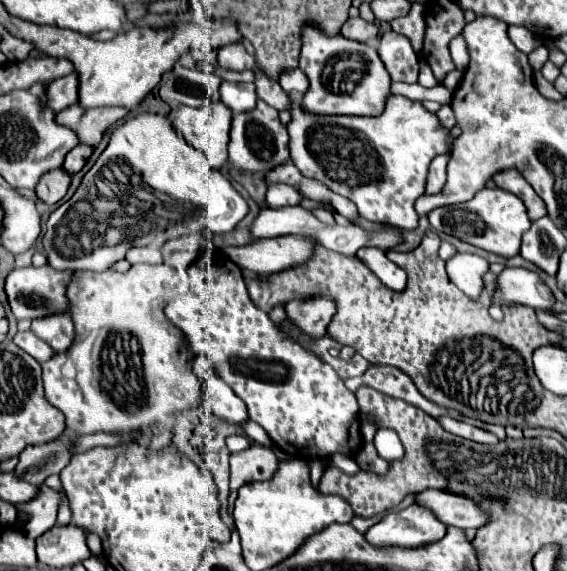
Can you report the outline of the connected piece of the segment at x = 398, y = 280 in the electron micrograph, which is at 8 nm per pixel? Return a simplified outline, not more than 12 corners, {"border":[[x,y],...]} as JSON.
{"border":[[379,248],[356,255],[394,291],[405,289],[407,274]]}

